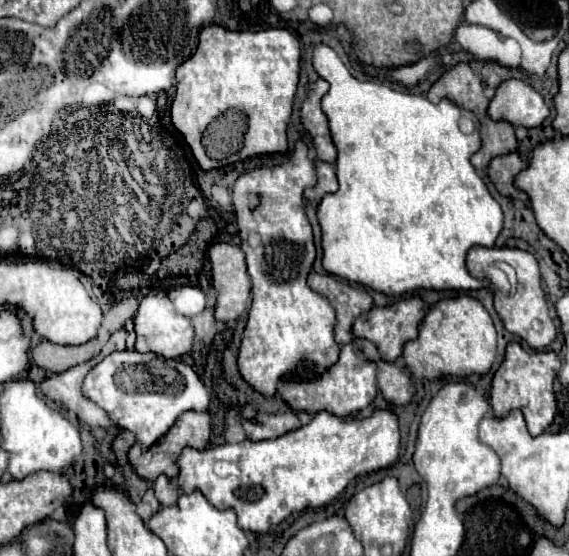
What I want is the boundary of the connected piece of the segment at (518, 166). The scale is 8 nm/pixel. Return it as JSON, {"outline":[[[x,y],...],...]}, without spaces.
{"outline":[[[514,151],[514,153],[508,153],[508,155],[498,155],[490,161],[488,165],[488,177],[490,181],[496,185],[496,189],[506,195],[506,197],[512,197],[512,199],[526,199],[526,193],[518,191],[512,181],[514,177],[524,169],[524,161],[520,159],[520,155]]]}

